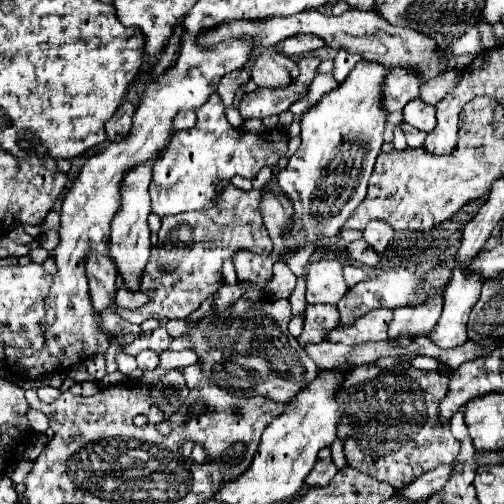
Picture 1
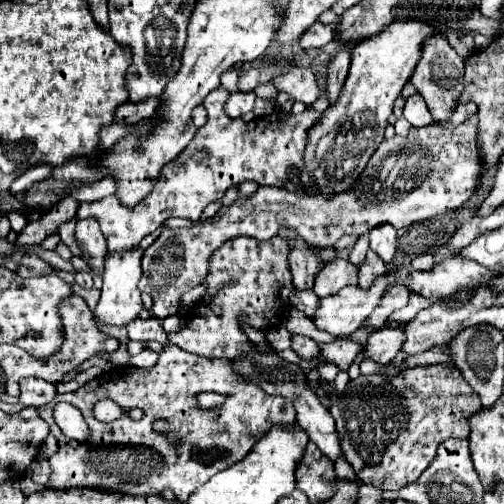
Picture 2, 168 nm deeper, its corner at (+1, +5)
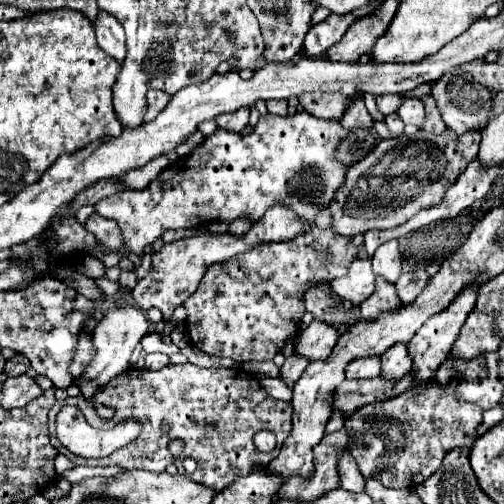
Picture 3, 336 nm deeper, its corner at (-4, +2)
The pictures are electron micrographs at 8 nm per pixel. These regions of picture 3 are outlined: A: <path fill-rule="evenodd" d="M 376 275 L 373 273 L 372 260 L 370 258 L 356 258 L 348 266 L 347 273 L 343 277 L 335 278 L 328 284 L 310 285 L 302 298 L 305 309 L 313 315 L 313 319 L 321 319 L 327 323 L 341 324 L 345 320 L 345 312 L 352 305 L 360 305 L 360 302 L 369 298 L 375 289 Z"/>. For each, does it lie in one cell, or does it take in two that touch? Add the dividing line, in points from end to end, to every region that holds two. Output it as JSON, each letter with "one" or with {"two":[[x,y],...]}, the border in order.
{"A":{"two":[[328,284],[330,291],[334,295],[352,304]]}}

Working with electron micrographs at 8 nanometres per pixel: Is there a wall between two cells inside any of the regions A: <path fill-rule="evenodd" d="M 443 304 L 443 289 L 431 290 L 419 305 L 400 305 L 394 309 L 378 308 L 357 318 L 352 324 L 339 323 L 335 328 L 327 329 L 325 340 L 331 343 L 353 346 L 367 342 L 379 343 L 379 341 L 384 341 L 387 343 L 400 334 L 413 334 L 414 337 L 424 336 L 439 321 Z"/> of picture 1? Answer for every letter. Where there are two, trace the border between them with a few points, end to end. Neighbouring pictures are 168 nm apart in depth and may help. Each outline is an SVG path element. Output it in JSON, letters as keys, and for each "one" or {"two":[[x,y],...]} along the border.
{"A":{"two":[[392,309],[391,319],[387,326],[387,338],[389,340]]}}

